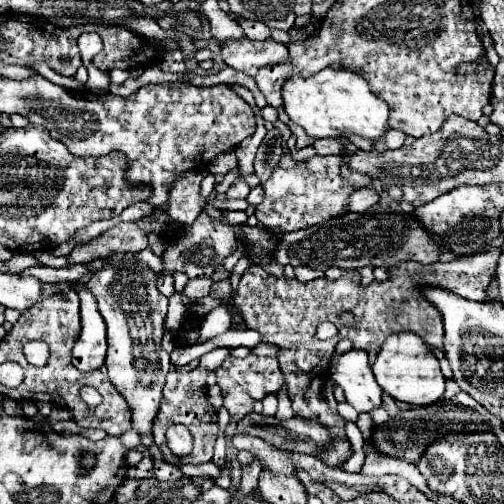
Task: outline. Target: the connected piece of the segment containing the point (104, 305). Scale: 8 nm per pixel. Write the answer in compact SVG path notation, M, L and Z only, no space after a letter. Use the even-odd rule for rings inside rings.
M133 254L109 256L109 264L93 274L85 288L97 298L99 312L107 324L109 350L105 366L109 370L109 380L131 408L131 428L139 434L147 434L151 432L151 422L155 422L161 390L171 370L171 362L163 362L161 356L167 296L157 290L155 272L139 266ZM111 280L115 280L115 284Z

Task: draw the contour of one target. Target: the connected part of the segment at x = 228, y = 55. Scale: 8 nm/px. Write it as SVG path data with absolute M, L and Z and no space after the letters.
M249 38L229 40L221 48L221 58L227 62L227 66L241 70L247 76L255 76L257 70L267 64L287 62L287 44L271 38L263 42L253 42Z

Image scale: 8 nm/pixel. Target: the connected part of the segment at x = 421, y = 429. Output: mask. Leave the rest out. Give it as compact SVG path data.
M459 392L455 402L437 402L437 408L423 408L419 414L417 410L399 410L395 418L391 418L383 426L375 426L371 430L369 444L383 456L399 458L409 464L417 464L419 458L423 458L423 450L435 442L435 438L443 438L443 434L471 434L471 432L487 432L491 428L501 428L501 418L493 416L489 410L485 410L479 402L475 402L469 394Z

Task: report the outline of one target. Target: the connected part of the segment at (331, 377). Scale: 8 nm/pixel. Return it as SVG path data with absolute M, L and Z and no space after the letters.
M349 350L335 354L327 372L327 380L341 386L345 400L357 412L371 412L381 406L383 390L375 382L371 360L365 350Z

